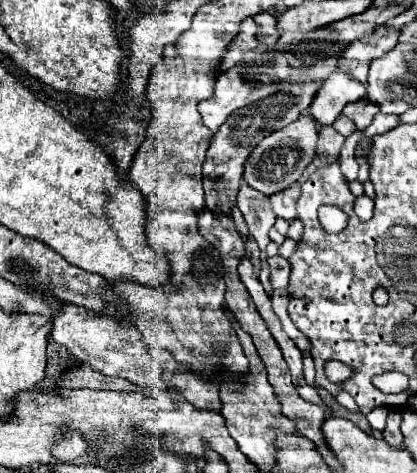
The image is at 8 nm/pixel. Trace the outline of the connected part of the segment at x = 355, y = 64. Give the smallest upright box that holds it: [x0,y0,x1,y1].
[350,40,394,82]

